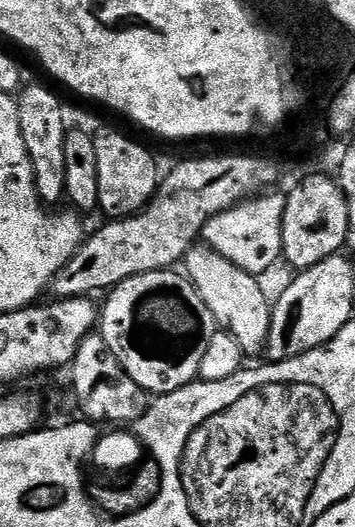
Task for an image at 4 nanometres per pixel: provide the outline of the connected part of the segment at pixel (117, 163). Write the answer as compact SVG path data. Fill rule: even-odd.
M102 132L94 136L96 170L100 177L98 207L101 215L115 220L134 216L154 198L160 183L160 171L154 156L122 132Z

